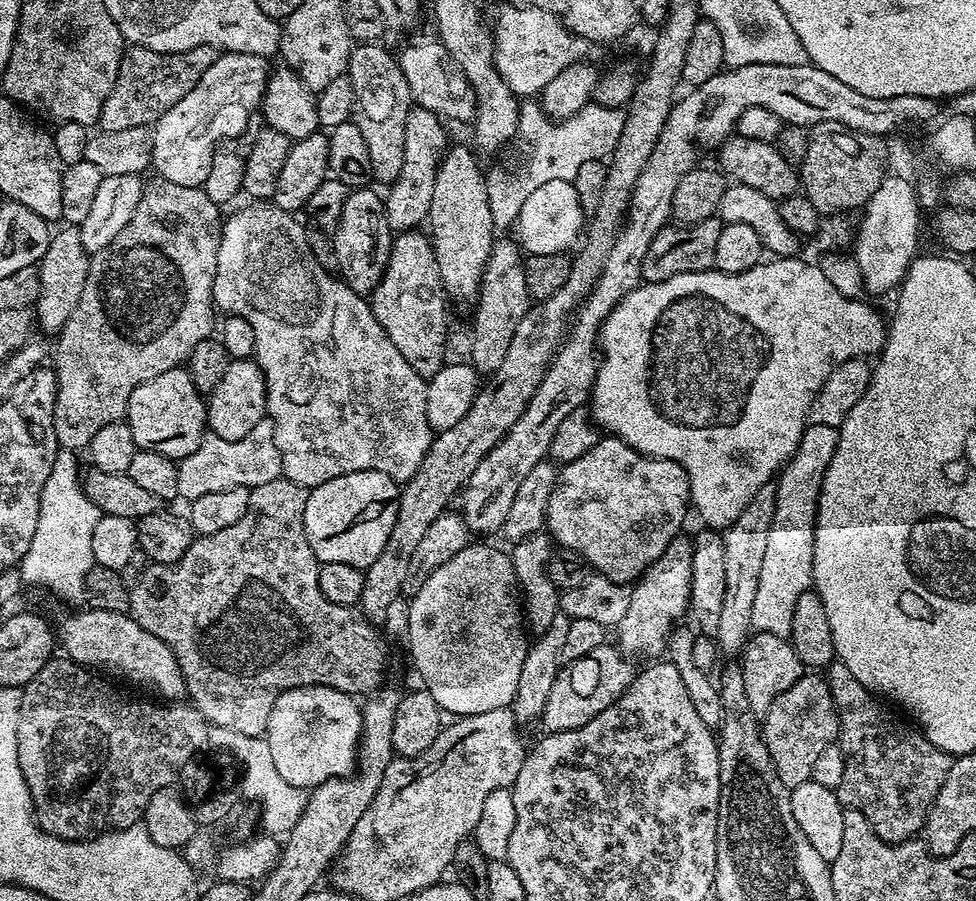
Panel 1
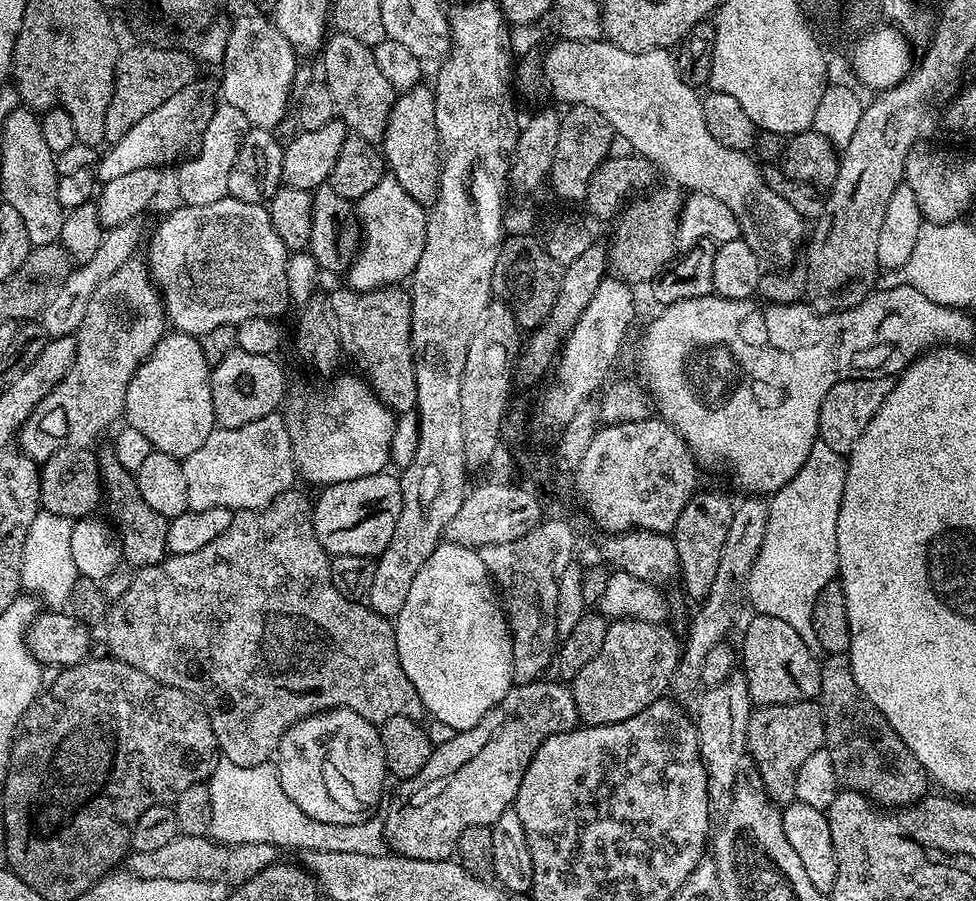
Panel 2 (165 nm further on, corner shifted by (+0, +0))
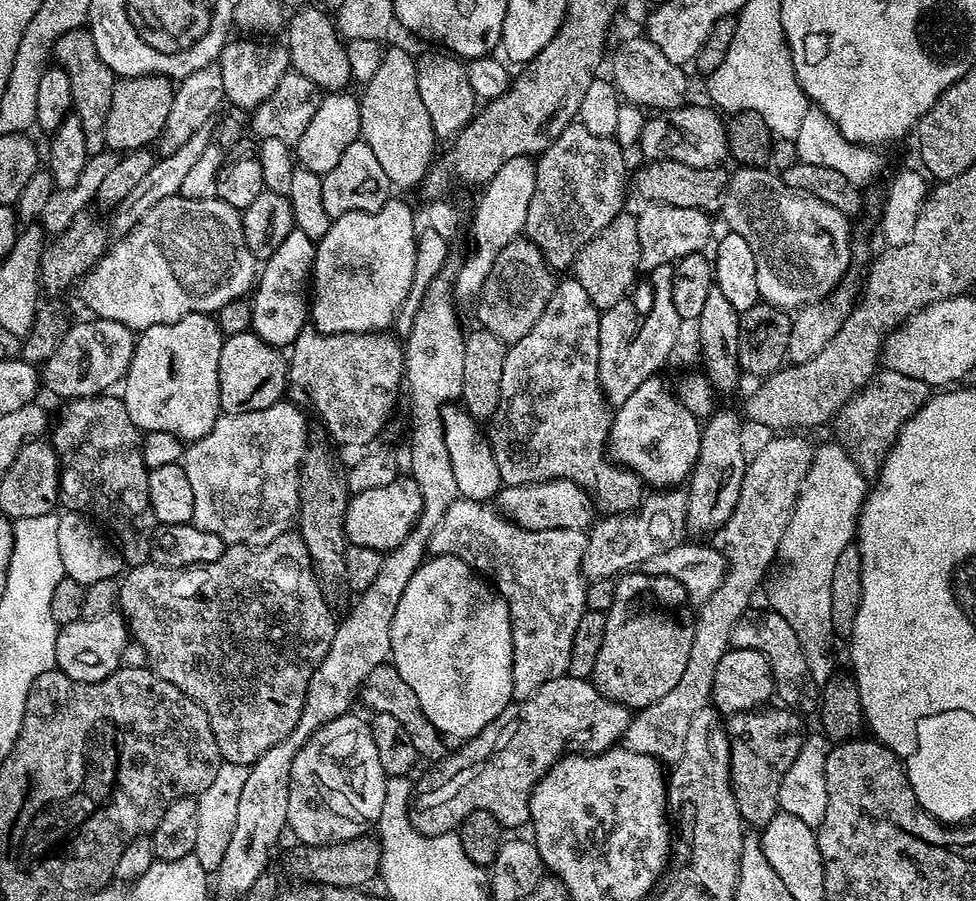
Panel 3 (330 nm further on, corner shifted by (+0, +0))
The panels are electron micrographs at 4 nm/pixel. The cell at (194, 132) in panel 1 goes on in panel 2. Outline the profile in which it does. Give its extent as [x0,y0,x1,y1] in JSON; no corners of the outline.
[94,91,194,185]

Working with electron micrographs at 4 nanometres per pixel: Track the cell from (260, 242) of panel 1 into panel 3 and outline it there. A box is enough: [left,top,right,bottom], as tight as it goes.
[79,194,258,330]

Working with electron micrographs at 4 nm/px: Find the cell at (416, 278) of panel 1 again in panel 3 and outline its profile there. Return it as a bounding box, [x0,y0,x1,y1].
[286,326,404,449]

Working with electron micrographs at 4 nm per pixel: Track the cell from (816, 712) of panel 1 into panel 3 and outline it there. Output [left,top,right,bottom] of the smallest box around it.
[726,706,806,830]

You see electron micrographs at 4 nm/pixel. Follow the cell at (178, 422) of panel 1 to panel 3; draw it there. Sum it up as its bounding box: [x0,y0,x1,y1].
[122,312,225,442]

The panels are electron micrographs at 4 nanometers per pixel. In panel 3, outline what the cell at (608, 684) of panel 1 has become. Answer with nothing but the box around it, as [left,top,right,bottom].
[590,570,695,710]

